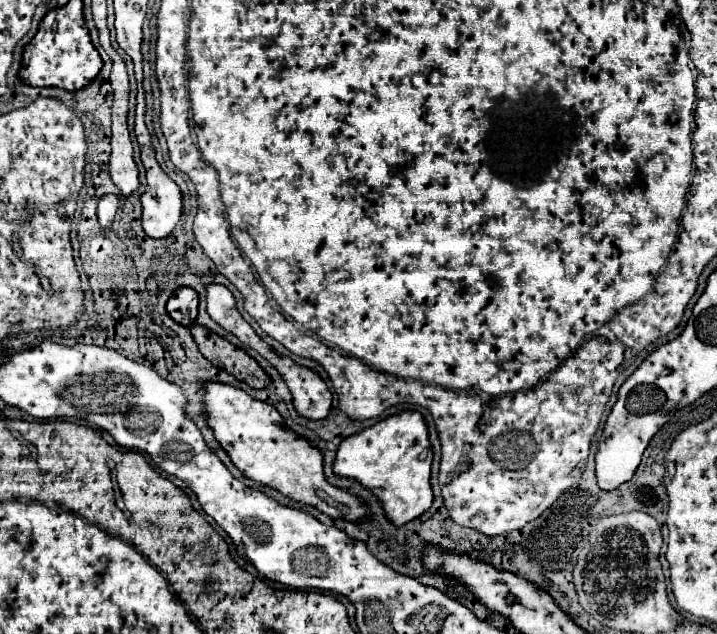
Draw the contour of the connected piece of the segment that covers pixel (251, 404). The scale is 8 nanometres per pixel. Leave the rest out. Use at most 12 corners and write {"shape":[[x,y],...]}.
{"shape":[[207,382],[203,416],[247,478],[331,518],[365,516],[271,404]]}

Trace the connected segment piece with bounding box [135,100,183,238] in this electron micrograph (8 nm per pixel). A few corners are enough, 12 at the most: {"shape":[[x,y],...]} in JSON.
{"shape":[[135,108],[135,136],[147,188],[141,194],[143,230],[165,238],[181,218],[179,186],[159,168],[143,122]]}

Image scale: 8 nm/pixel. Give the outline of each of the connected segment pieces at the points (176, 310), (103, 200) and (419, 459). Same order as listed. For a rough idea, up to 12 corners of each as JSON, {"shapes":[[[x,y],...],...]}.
{"shapes":[[[179,288],[167,312],[175,322],[191,326],[199,298],[193,288]],[[117,194],[99,198],[97,216],[103,228],[111,226],[119,208]],[[405,410],[345,438],[353,478],[403,526],[433,504],[423,416]]]}

